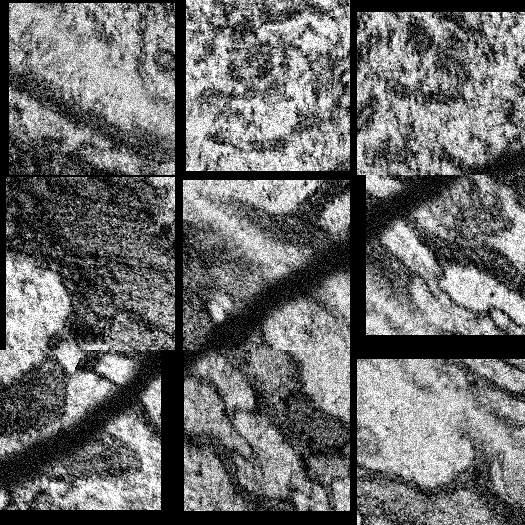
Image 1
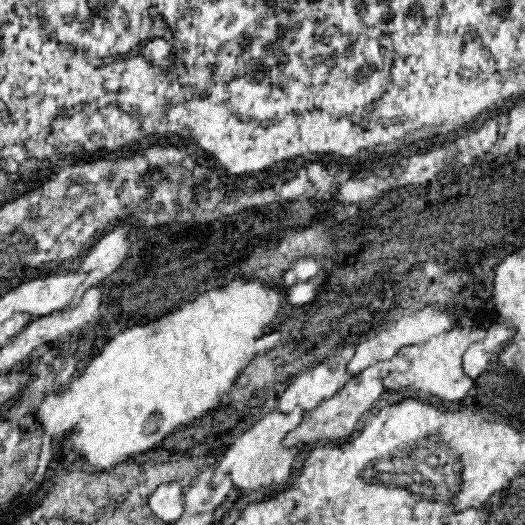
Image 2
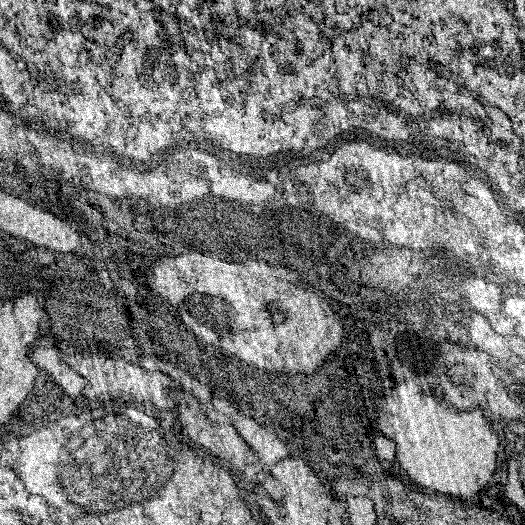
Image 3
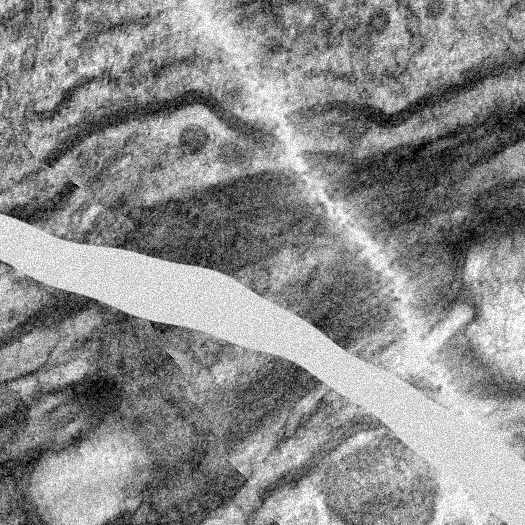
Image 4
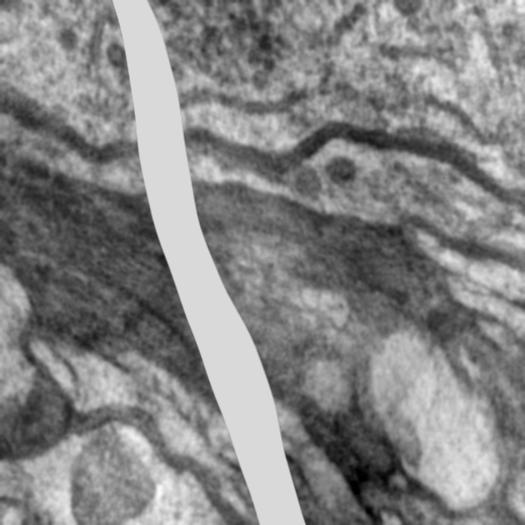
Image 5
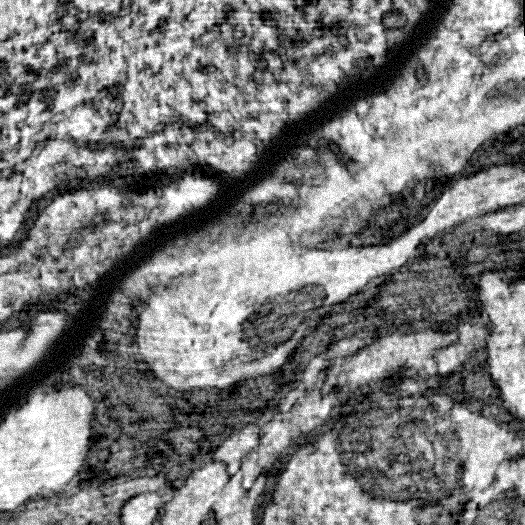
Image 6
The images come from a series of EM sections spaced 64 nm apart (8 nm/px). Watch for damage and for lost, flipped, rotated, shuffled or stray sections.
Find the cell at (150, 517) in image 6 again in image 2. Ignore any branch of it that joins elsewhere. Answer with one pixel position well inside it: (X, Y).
(166, 503)

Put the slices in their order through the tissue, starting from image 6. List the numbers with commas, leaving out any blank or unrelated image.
6, 3, 4, 5, 1, 2

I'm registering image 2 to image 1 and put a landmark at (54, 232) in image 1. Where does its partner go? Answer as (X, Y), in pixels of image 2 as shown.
(499, 224)

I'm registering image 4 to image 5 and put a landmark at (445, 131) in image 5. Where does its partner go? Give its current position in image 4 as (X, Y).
(88, 104)

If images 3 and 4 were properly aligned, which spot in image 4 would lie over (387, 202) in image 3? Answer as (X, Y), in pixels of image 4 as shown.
(164, 165)

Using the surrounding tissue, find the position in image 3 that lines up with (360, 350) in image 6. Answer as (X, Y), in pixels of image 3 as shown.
(162, 382)

